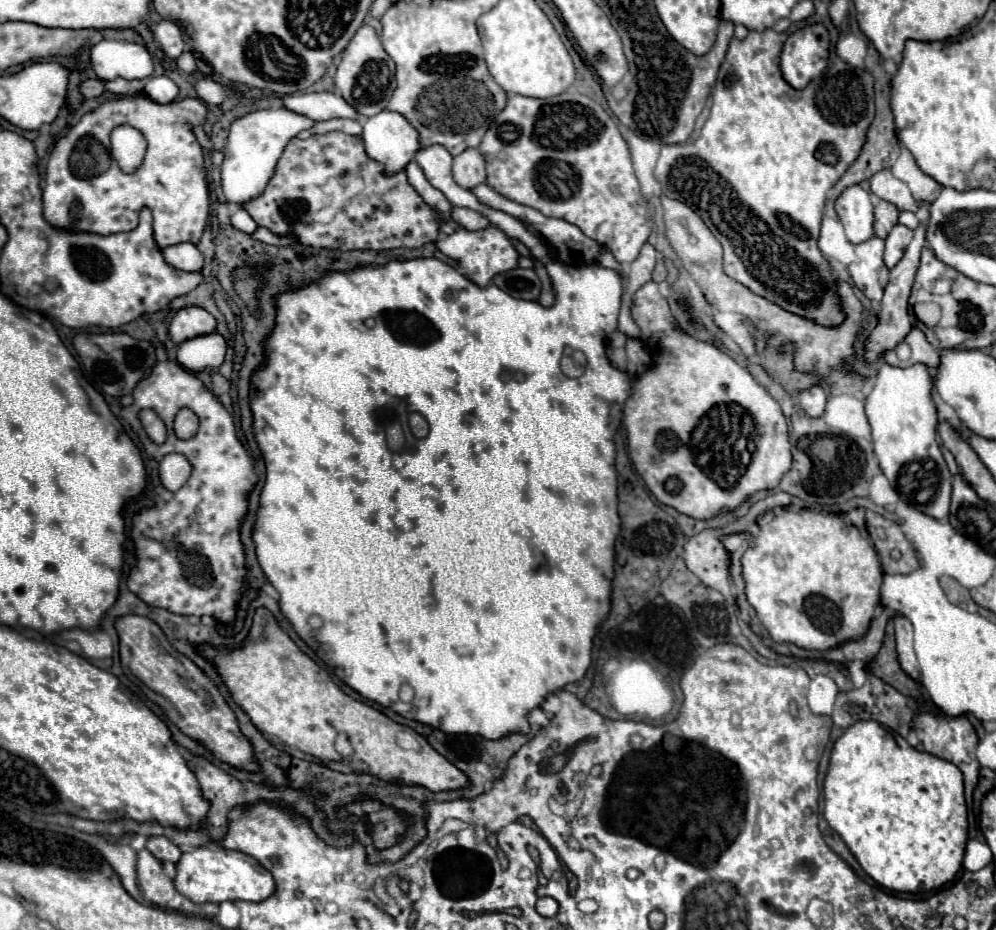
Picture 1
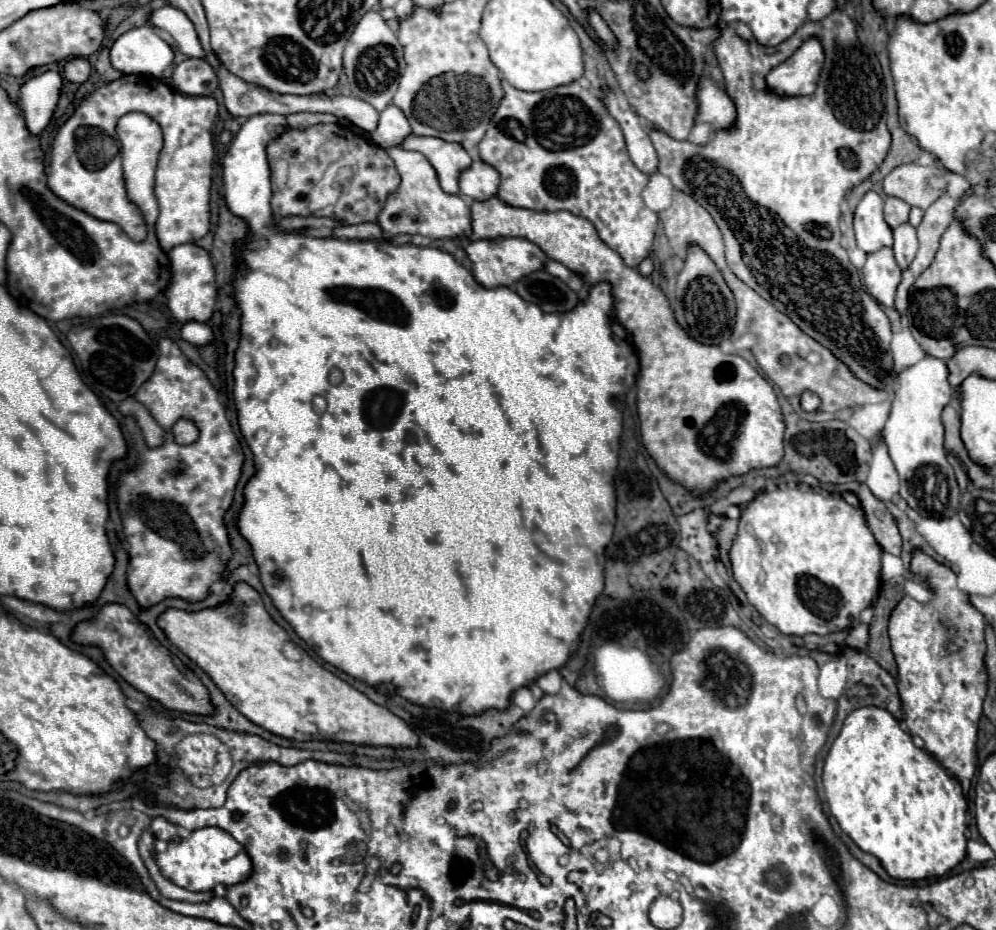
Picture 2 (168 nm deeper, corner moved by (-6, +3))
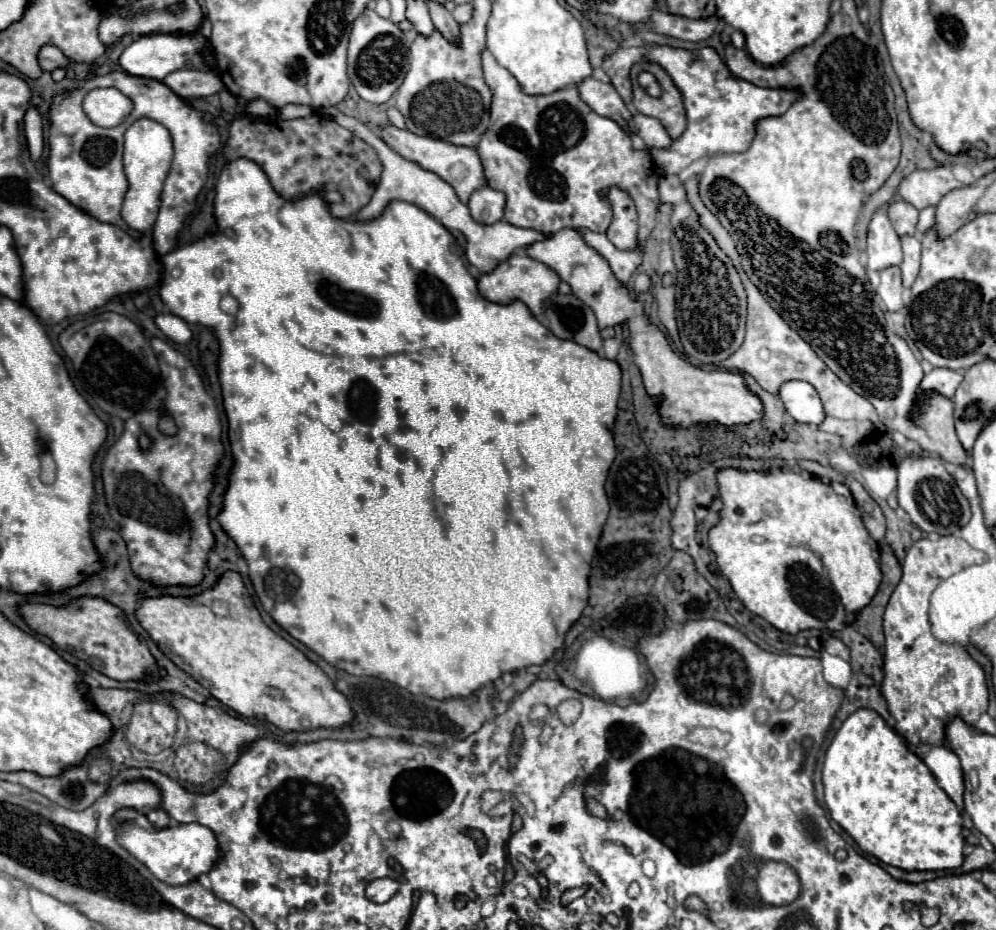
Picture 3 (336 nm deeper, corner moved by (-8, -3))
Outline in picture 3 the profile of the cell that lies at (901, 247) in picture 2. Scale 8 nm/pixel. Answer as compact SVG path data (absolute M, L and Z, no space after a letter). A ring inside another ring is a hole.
M903 237L903 263L901 263L901 273L903 273L903 285L909 289L919 275L919 265L921 265L921 241L917 237Z

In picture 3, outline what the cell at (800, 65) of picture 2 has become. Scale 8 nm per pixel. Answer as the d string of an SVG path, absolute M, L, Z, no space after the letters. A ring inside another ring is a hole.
M641 45L641 47L619 47L607 59L603 59L603 65L601 65L611 79L611 85L617 89L617 93L625 101L625 105L631 105L631 101L627 101L627 93L631 93L629 71L639 61L659 63L669 73L675 87L681 91L683 105L687 111L685 133L677 137L669 147L651 151L655 165L663 169L665 173L679 173L691 161L705 155L747 151L755 137L755 123L765 117L783 115L791 107L791 103L799 97L797 91L763 89L735 77L713 47L687 51L687 49L677 49L671 45L657 45L657 47Z

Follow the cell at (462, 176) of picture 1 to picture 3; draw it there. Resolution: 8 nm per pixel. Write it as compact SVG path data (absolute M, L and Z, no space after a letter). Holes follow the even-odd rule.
M491 187L477 189L469 199L471 217L477 223L483 223L483 225L493 225L493 223L501 221L503 219L503 209L505 209L503 193L495 191Z

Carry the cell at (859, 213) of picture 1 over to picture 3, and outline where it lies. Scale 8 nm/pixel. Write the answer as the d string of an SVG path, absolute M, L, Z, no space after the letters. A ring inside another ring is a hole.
M879 209L867 231L867 269L883 271L893 265L901 265L901 239L895 233L887 213Z

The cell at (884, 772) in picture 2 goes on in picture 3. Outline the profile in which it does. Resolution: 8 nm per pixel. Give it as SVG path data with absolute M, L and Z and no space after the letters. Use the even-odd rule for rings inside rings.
M857 709L843 721L825 753L823 787L831 819L851 835L863 853L871 853L879 861L905 871L943 871L961 867L965 845L961 835L961 813L937 785L935 777L931 777L927 765L907 749L907 743L875 711Z

